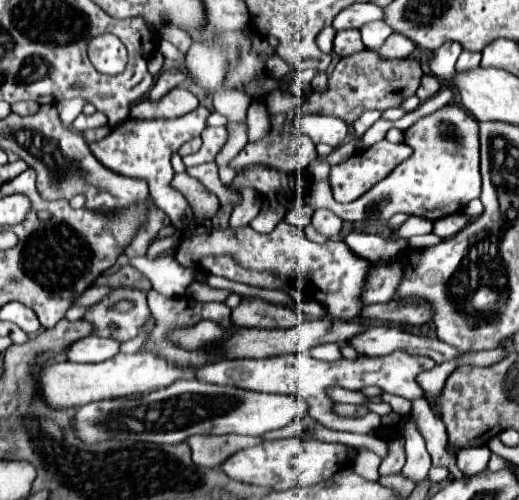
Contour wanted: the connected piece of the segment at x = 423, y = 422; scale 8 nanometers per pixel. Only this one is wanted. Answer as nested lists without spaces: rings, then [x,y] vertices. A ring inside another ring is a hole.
[[[419,397],[417,401],[413,401],[411,415],[415,415],[415,423],[419,423],[419,429],[423,431],[423,439],[427,443],[427,451],[433,459],[433,465],[447,467],[455,479],[461,479],[463,473],[459,471],[455,457],[447,455],[447,449],[445,449],[445,445],[447,445],[445,425],[439,417],[435,417],[435,413],[431,411],[425,397]]]

